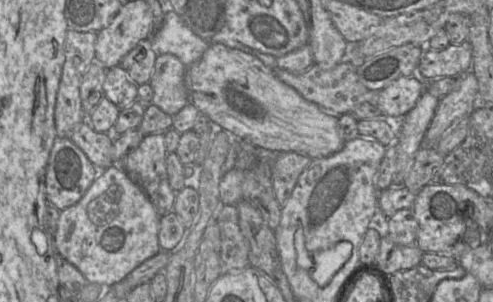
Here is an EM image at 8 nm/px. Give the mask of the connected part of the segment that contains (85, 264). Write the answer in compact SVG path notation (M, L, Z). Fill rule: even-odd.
M113 164L105 170L98 170L98 176L83 197L60 211L58 229L54 236L55 250L73 264L87 282L112 286L161 251L158 239L160 217L141 187L129 177L122 166Z

